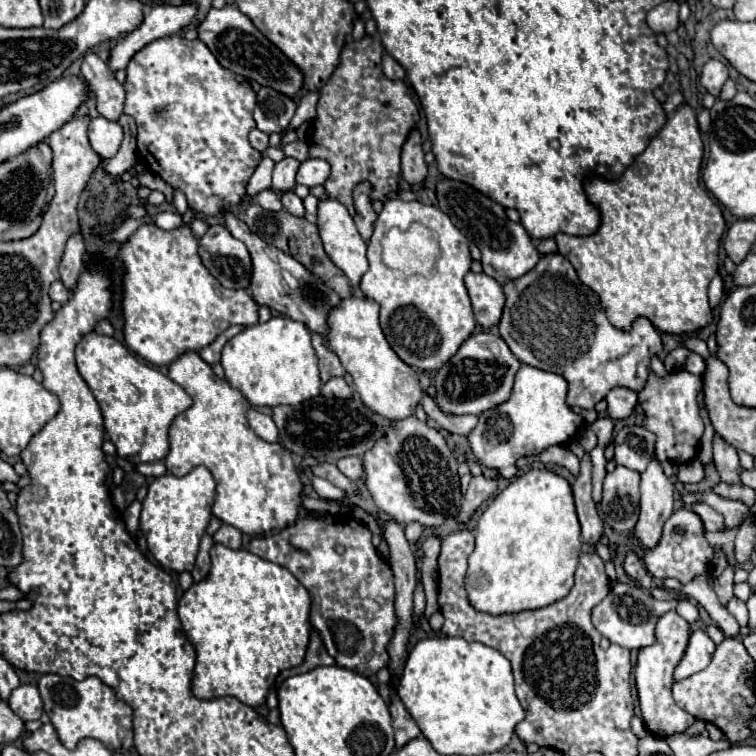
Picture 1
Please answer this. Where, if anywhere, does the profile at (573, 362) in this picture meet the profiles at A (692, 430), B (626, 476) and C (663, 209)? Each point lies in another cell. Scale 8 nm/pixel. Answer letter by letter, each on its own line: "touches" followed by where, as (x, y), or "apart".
A: touches (645, 382)
B: apart
C: touches (601, 304)

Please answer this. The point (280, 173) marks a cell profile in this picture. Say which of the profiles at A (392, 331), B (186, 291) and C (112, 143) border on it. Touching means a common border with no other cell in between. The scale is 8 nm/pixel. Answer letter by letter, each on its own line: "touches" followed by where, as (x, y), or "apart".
A: apart
B: apart
C: apart

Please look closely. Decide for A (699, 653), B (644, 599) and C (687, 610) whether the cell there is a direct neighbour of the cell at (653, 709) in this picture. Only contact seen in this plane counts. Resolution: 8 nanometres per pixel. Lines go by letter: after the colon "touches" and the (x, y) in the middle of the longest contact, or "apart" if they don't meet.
A: touches (681, 656)
B: touches (655, 629)
C: touches (681, 616)

